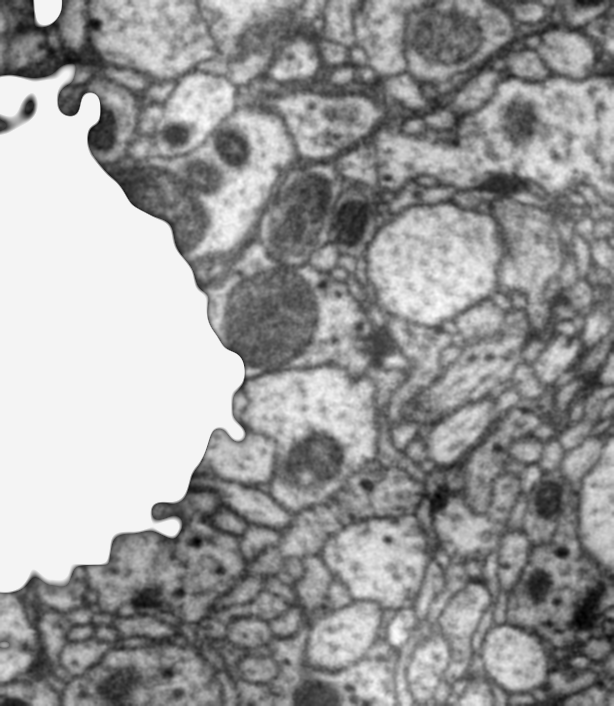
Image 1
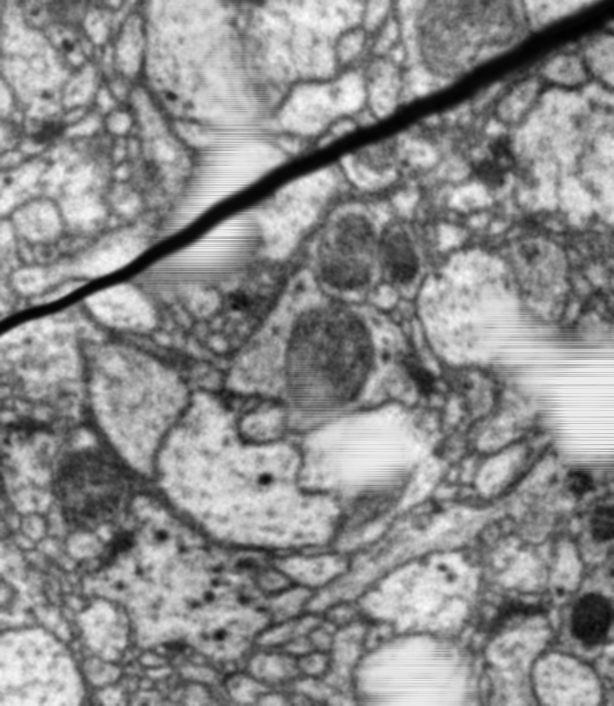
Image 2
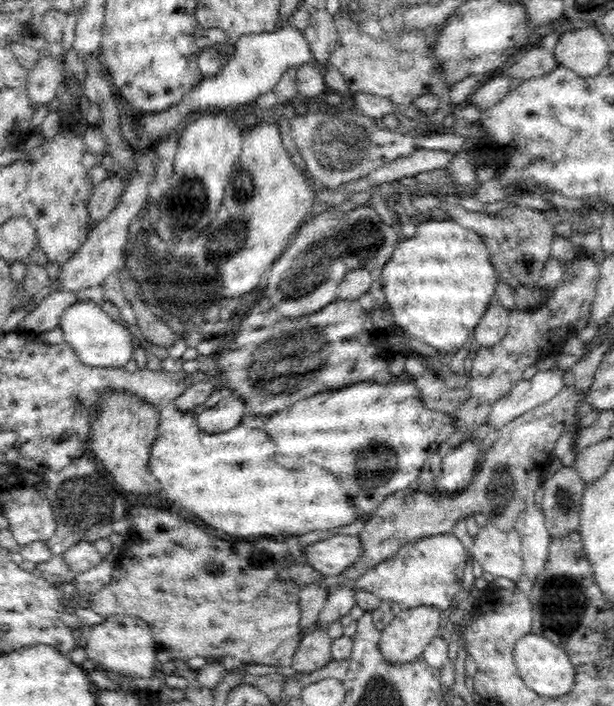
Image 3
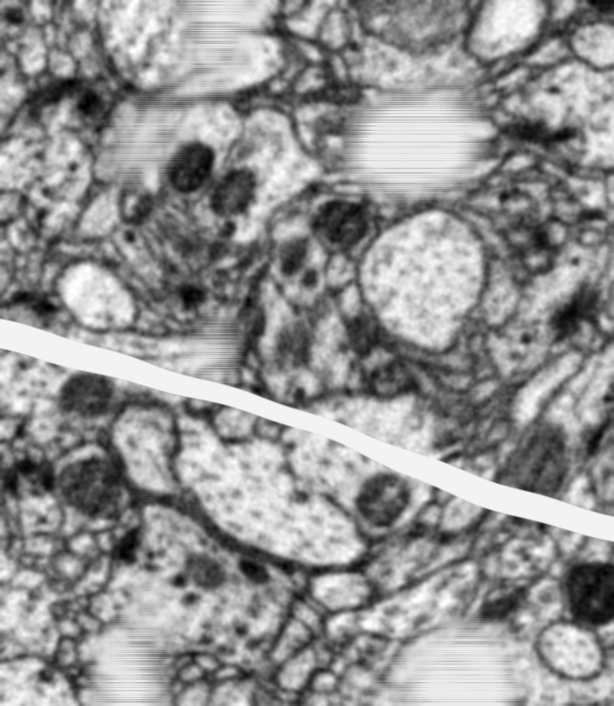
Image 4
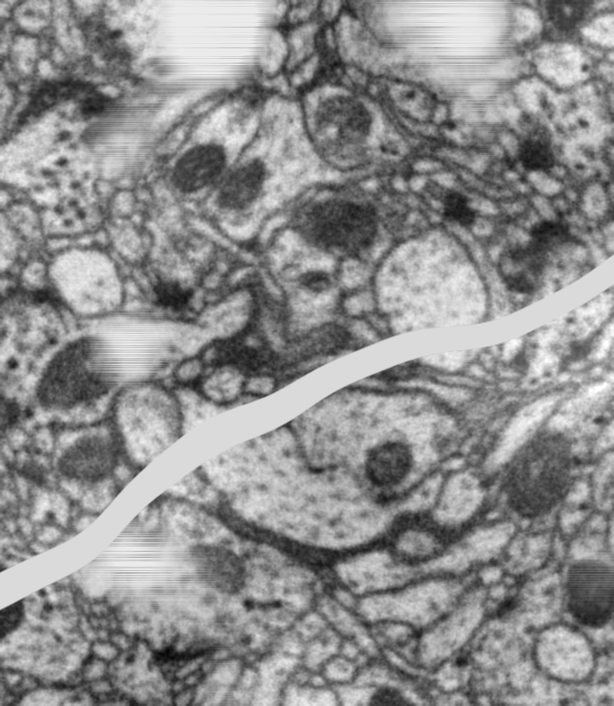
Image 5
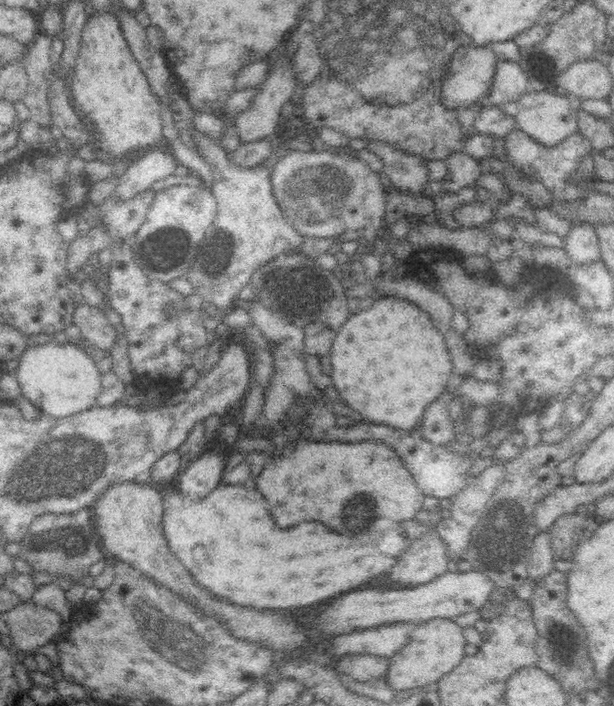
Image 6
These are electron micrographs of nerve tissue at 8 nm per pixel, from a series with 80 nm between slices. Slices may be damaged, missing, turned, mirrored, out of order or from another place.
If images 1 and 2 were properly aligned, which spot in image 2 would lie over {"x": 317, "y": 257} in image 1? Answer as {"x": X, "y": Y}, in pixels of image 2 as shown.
{"x": 375, "y": 294}

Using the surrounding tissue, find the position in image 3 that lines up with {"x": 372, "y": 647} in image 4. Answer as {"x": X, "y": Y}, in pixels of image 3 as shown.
{"x": 376, "y": 609}

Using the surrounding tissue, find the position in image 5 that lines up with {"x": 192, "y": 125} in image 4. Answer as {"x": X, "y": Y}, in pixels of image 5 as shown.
{"x": 209, "y": 125}

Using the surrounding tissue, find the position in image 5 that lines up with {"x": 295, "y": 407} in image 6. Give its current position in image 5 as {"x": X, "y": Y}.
{"x": 320, "y": 335}

